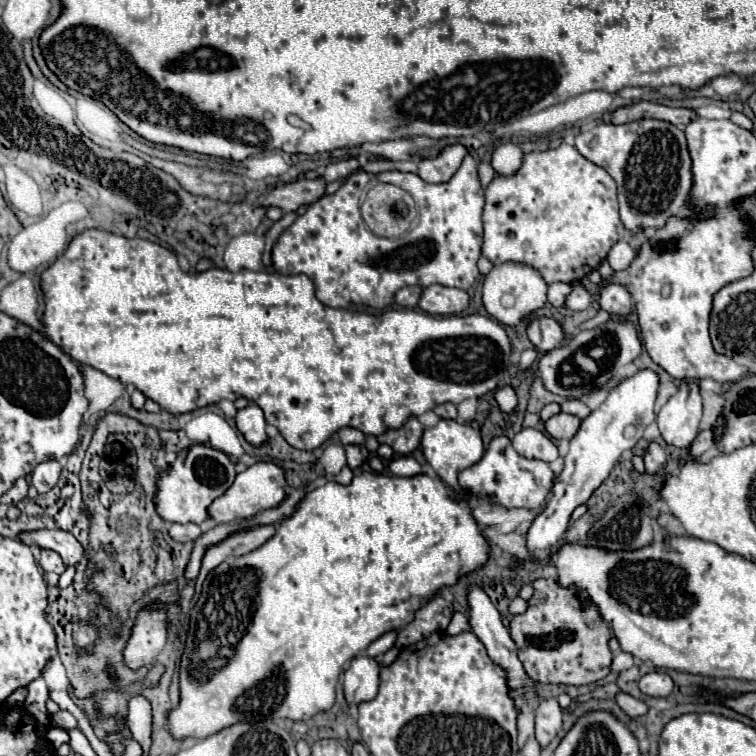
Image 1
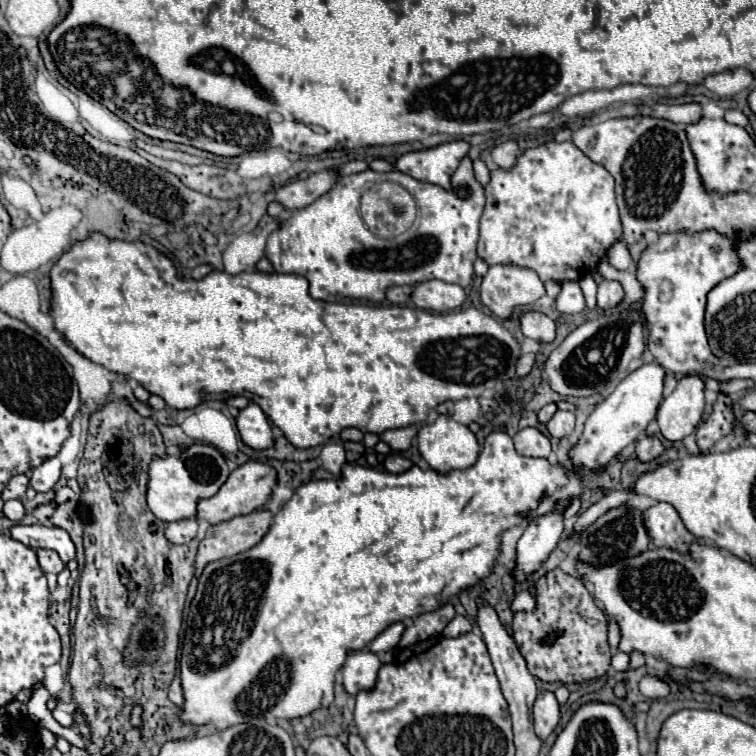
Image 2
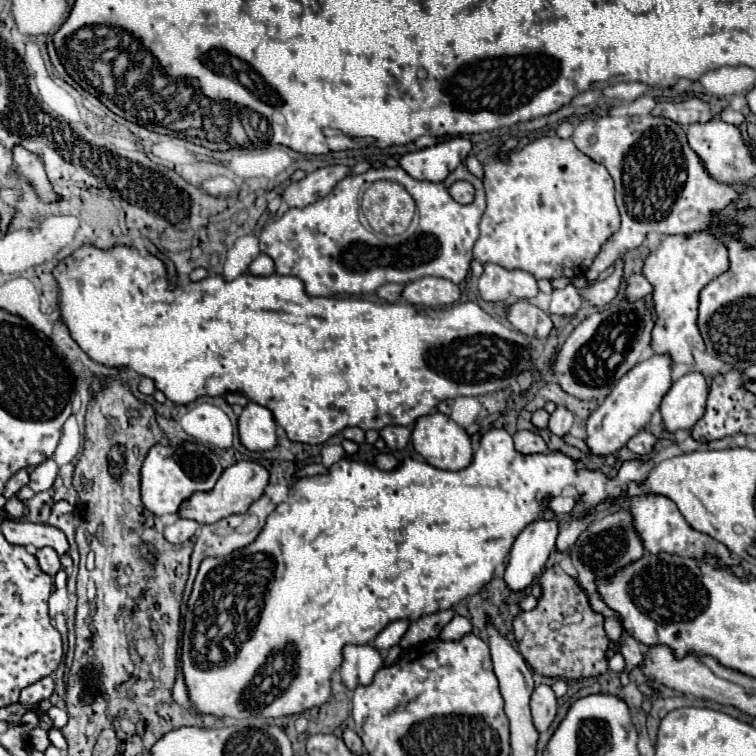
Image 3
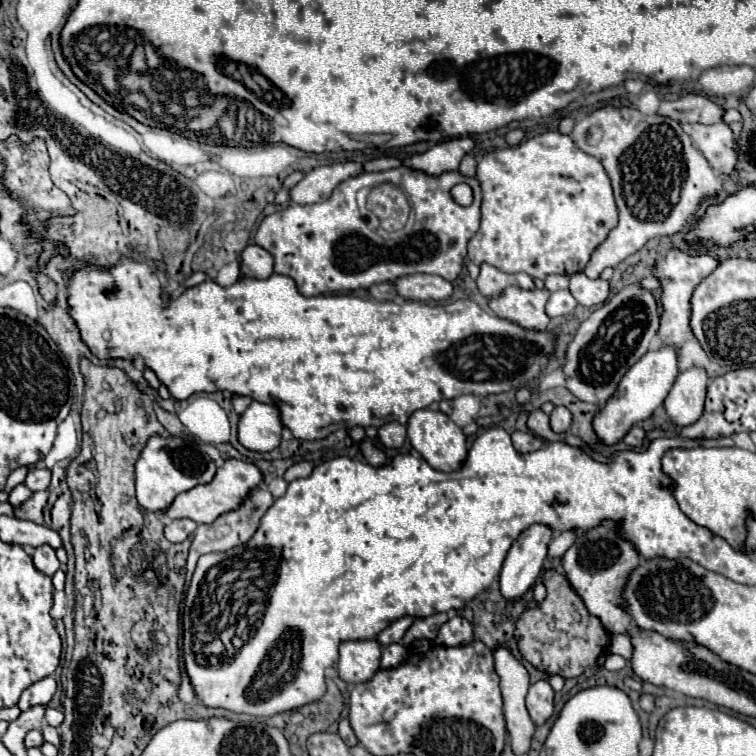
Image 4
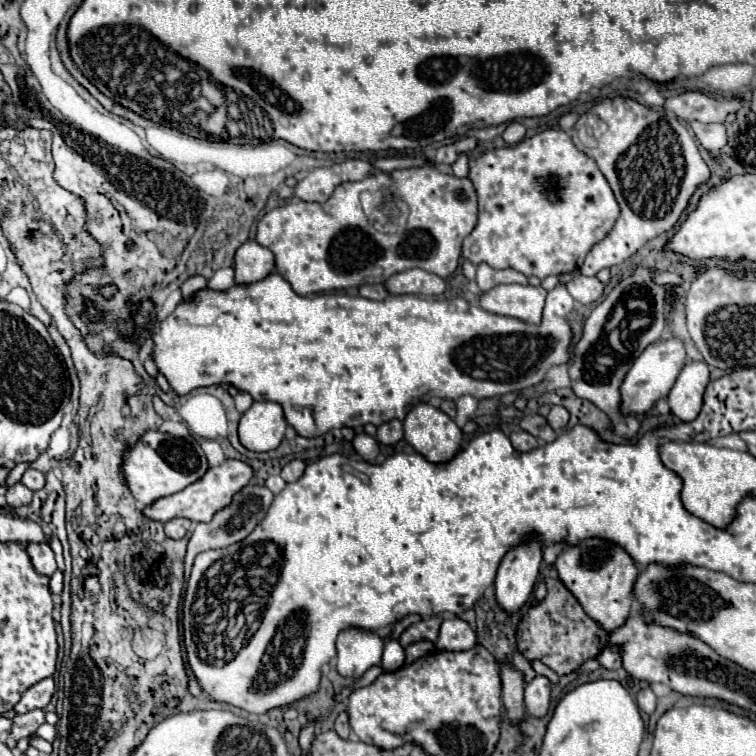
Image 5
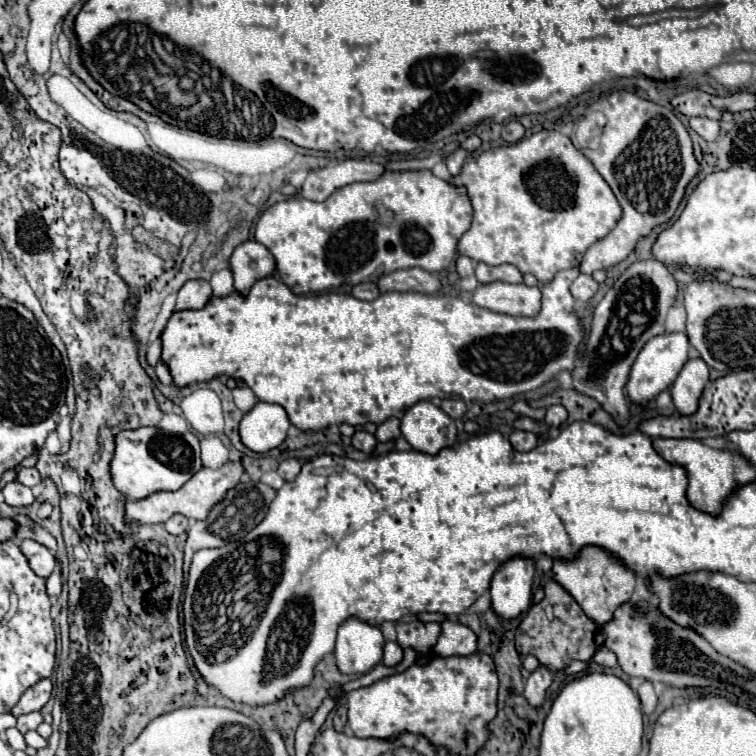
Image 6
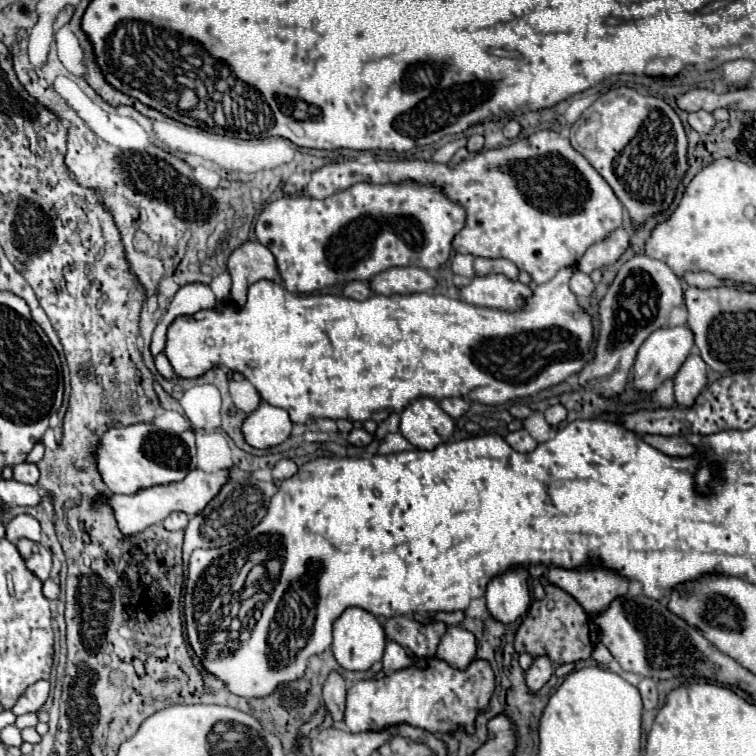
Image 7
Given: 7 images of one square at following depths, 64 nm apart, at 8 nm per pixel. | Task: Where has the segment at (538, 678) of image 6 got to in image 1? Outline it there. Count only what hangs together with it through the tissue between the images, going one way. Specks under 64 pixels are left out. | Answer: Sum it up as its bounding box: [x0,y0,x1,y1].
[536,698,562,748]

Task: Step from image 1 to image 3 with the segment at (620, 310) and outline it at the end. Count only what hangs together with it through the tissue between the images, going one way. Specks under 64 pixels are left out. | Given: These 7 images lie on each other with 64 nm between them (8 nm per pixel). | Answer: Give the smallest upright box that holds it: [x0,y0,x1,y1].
[572,274,620,308]

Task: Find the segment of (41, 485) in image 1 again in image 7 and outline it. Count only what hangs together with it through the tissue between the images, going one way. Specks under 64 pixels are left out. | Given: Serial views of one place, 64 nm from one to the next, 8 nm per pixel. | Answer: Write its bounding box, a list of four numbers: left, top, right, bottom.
[14,462,38,486]

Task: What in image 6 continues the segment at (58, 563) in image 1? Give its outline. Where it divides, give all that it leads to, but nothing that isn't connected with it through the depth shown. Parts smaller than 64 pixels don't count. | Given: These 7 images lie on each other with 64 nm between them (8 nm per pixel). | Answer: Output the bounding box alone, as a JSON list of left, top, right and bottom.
[20,540,56,578]

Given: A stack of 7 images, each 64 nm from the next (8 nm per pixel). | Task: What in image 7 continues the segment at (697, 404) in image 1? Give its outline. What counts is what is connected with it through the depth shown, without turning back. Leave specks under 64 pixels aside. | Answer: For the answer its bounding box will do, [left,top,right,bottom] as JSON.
[674,356,706,408]

